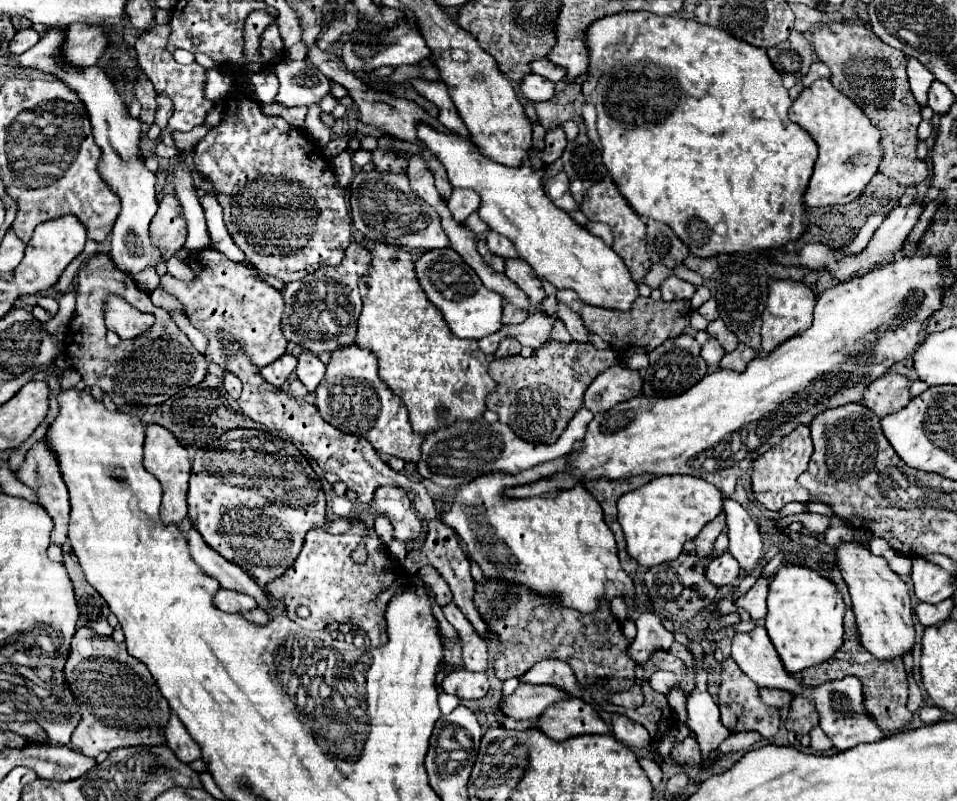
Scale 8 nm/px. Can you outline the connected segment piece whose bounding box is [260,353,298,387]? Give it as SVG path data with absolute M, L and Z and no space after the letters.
M286 353L284 357L280 357L280 361L274 361L272 365L262 367L262 369L260 369L260 375L262 375L264 381L268 381L270 385L282 387L282 385L286 383L288 375L296 369L296 363L298 363L298 359L296 359L294 355L288 355L288 353Z

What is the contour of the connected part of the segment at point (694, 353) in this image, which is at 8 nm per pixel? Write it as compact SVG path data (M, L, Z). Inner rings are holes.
M684 333L684 335L664 341L660 347L656 347L652 353L648 353L650 365L644 375L644 395L670 397L676 393L684 393L684 389L690 389L692 385L696 385L708 373L708 365L700 357L700 347L702 345L692 335Z

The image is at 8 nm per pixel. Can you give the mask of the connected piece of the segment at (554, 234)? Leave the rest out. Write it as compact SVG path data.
M422 121L418 123L418 139L444 165L452 187L456 187L456 189L472 189L474 193L480 195L480 207L478 207L480 219L486 221L492 231L508 237L514 243L514 247L518 251L518 257L524 259L536 271L538 277L546 279L556 289L572 289L572 291L576 291L576 295L582 301L586 301L588 305L630 309L632 301L638 297L638 287L632 281L628 267L624 265L624 261L600 237L592 235L586 227L578 225L564 209L556 207L550 201L550 197L544 191L546 165L540 167L540 169L532 167L532 157L536 153L534 147L526 153L526 157L524 157L520 167L508 167L508 165L496 163L490 157L482 155L480 147L472 141L472 137L460 137L458 133L442 133L442 131L436 131L434 127L430 127L430 125L422 123Z

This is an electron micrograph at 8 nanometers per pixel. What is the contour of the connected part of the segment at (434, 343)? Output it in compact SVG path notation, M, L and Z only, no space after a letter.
M380 243L372 249L372 269L358 281L364 307L360 313L356 345L370 349L376 355L380 379L404 401L414 433L424 437L426 433L444 429L456 421L480 419L486 411L488 393L496 389L496 381L486 373L488 357L478 349L478 343L474 339L456 337L442 313L426 299L412 265L410 253L400 247Z

